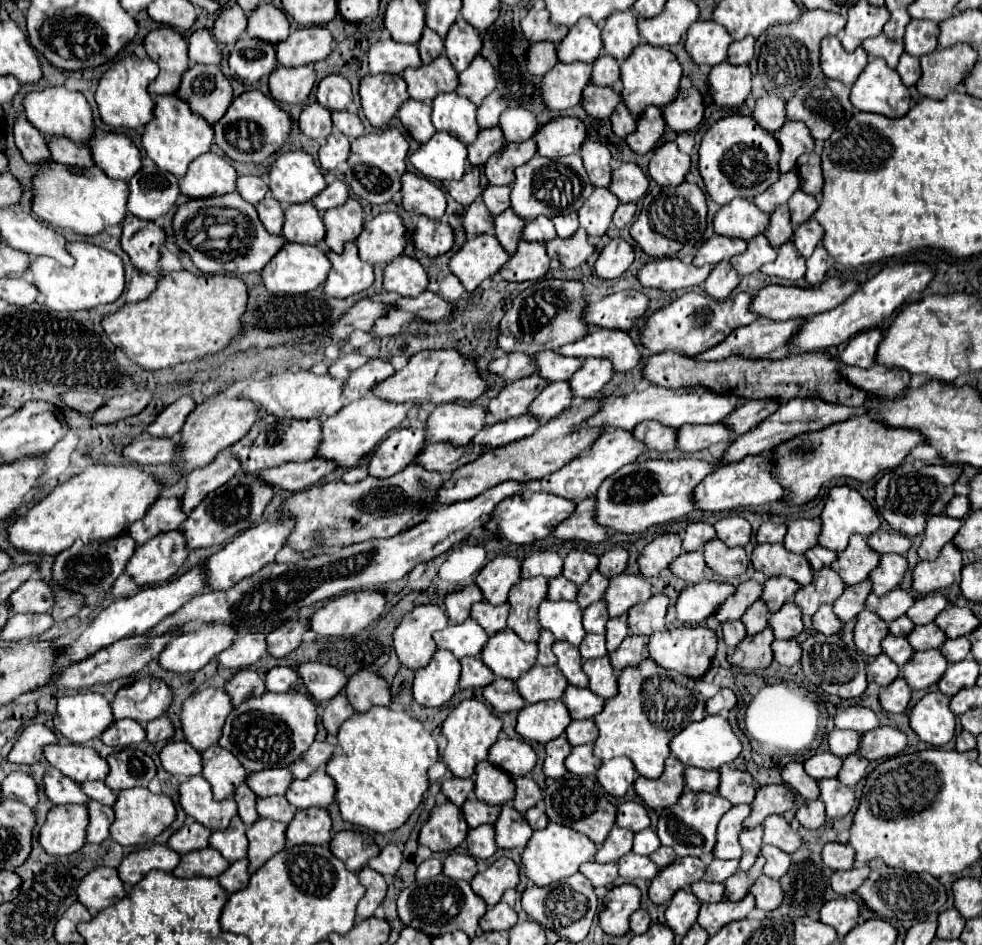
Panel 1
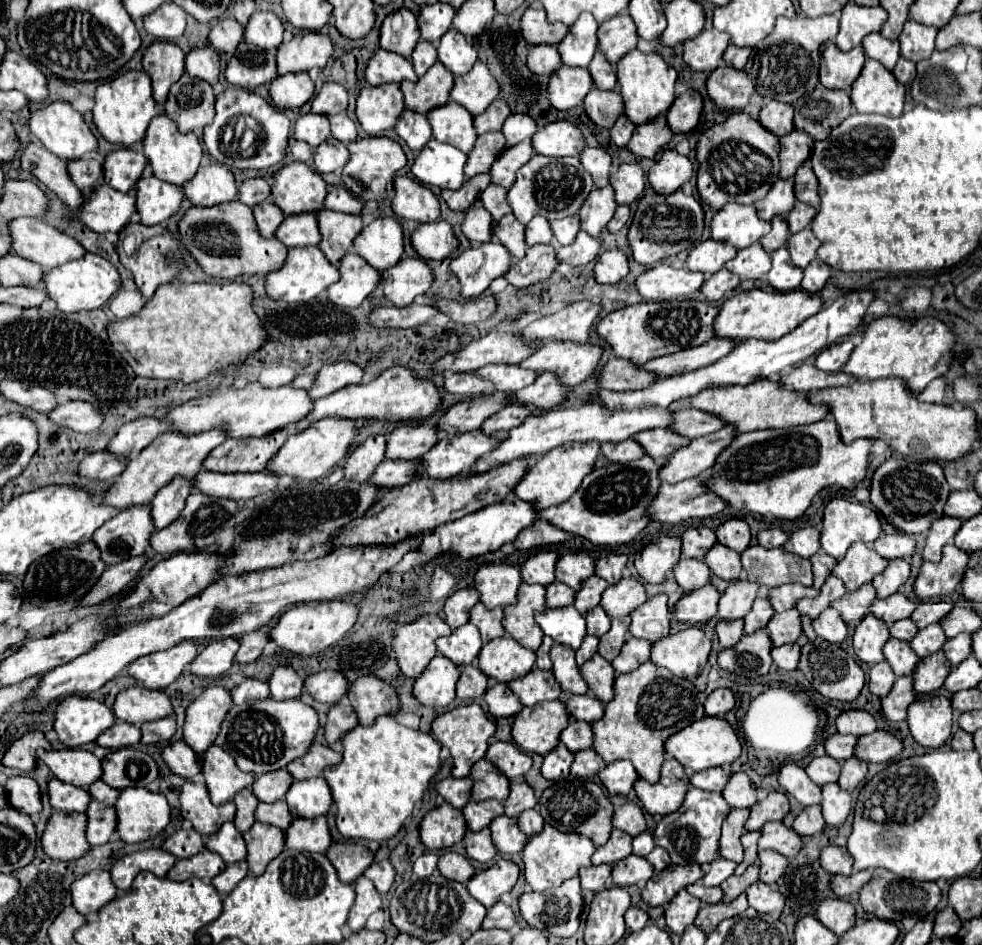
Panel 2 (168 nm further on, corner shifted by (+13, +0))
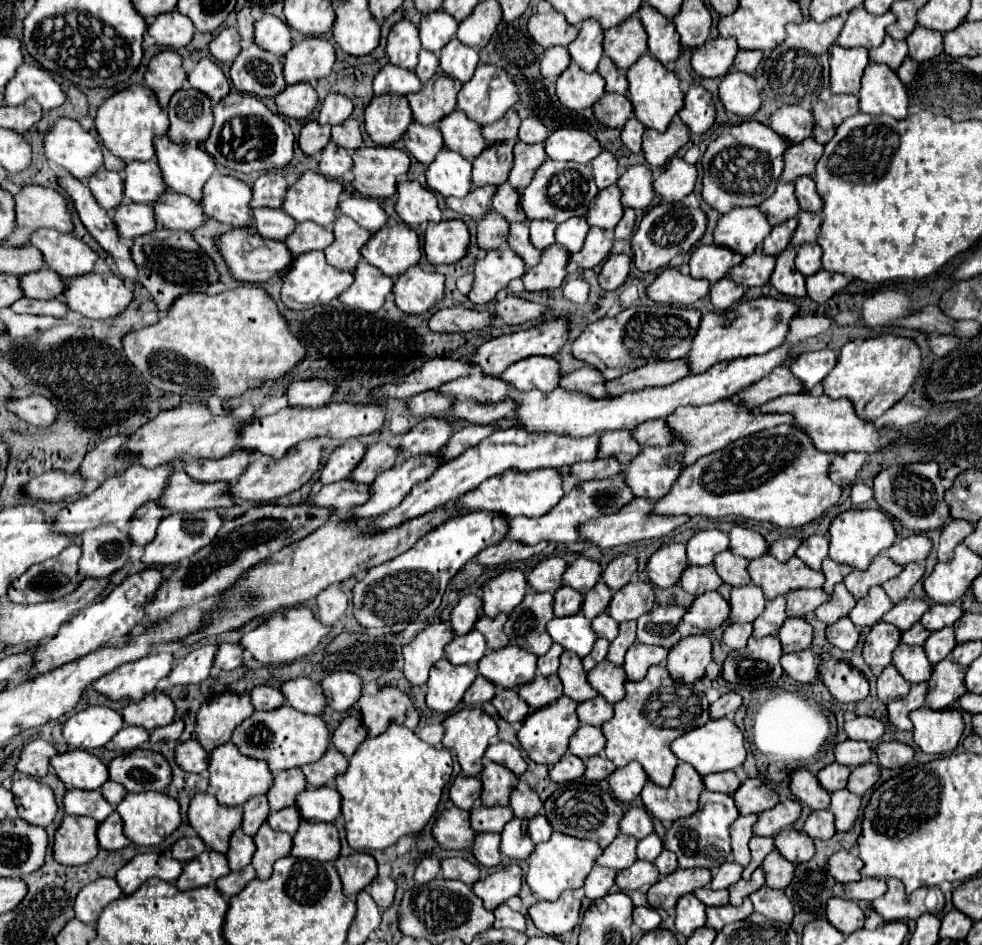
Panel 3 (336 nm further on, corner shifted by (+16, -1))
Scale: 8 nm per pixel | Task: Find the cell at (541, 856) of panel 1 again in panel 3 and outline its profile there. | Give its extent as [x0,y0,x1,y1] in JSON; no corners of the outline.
[526,833,602,901]

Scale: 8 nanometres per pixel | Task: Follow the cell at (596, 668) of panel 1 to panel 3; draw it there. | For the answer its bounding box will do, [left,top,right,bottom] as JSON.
[588,661,626,705]

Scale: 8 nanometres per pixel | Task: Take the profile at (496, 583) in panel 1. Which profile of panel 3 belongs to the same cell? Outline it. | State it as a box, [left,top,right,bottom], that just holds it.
[482,569,526,617]

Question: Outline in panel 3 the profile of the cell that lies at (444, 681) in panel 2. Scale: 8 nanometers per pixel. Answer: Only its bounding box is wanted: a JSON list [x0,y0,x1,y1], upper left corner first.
[426,657,476,713]

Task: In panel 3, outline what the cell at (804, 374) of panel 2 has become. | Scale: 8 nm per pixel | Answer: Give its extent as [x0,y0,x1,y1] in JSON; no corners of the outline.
[736,365,804,407]

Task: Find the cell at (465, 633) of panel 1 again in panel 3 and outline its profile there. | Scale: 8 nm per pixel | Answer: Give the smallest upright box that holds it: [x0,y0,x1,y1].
[444,629,486,665]

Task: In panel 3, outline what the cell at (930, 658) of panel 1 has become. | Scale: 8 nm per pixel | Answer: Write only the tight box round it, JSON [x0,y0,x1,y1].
[926,659,964,709]

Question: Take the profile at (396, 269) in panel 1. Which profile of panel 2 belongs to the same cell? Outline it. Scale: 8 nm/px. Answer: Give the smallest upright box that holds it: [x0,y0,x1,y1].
[383,258,433,306]

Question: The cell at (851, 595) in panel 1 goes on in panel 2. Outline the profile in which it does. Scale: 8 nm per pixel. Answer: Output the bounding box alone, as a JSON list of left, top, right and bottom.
[831,584,877,624]

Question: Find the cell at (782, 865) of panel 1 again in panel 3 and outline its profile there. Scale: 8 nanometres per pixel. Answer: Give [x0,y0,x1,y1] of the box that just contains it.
[762,851,794,889]

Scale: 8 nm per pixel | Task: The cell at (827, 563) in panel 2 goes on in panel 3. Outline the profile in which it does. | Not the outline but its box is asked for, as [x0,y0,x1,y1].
[822,559,848,595]

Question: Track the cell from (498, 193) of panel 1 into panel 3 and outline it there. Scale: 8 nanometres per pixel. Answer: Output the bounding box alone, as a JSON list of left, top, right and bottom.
[490,183,524,223]

